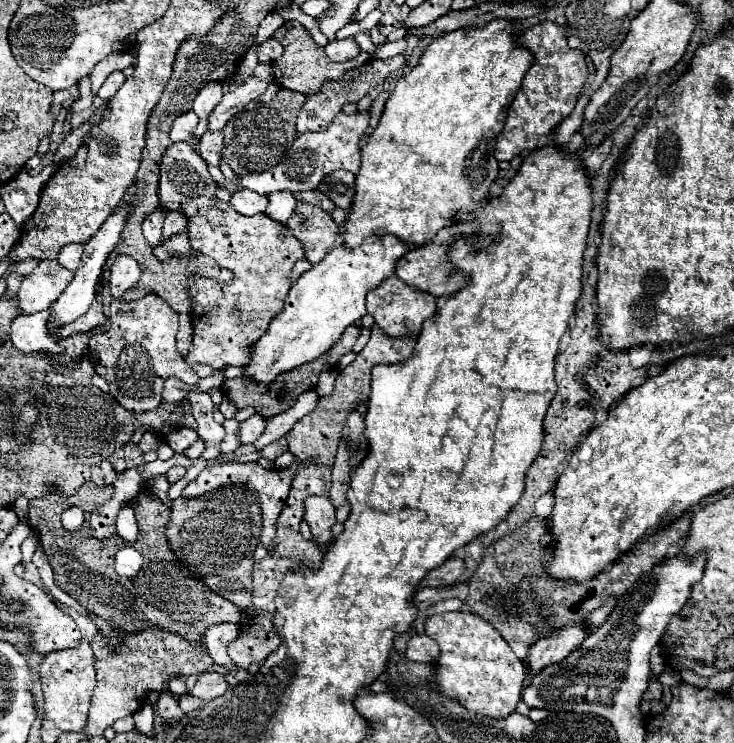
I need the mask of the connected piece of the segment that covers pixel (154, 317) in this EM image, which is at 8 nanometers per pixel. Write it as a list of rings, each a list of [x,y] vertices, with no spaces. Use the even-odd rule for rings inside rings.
[[[148,294],[134,302],[116,302],[110,304],[110,330],[94,334],[90,338],[88,358],[92,360],[96,372],[110,384],[110,394],[128,410],[128,412],[148,412],[154,410],[162,400],[162,386],[168,376],[178,376],[184,382],[198,382],[198,374],[188,368],[184,358],[176,350],[176,332],[178,332],[178,314],[156,294]]]

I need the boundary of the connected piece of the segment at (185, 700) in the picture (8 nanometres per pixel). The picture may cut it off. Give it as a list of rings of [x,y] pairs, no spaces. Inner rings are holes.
[[[182,696],[182,700],[180,700],[180,708],[184,712],[194,712],[194,710],[200,710],[202,706],[204,706],[204,700],[194,698],[194,696]]]

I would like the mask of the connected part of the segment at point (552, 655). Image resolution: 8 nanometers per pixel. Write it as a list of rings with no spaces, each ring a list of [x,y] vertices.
[[[576,624],[570,628],[560,628],[560,632],[554,632],[548,638],[540,638],[536,644],[530,646],[528,654],[522,658],[526,672],[534,676],[538,670],[544,670],[548,664],[558,664],[574,648],[578,648],[586,636],[588,632],[580,624]]]

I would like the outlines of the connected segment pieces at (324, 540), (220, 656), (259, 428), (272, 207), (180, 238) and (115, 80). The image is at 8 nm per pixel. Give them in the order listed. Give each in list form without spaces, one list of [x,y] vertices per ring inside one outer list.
[[[310,496],[306,502],[306,514],[304,520],[308,522],[310,530],[312,530],[312,538],[320,544],[326,546],[334,540],[332,536],[332,526],[336,524],[334,518],[334,506],[328,498],[320,498],[320,496]]]
[[[216,624],[216,626],[210,626],[206,630],[204,642],[206,642],[206,648],[208,648],[214,664],[230,666],[230,668],[234,666],[234,662],[226,654],[226,644],[236,640],[238,634],[240,634],[240,626],[238,624]]]
[[[254,414],[254,416],[250,416],[248,420],[240,422],[238,440],[240,440],[242,444],[252,444],[252,442],[264,432],[264,428],[266,428],[266,420],[264,420],[262,416]]]
[[[272,192],[272,194],[268,194],[268,206],[266,206],[264,214],[276,222],[286,224],[286,220],[292,216],[296,202],[298,200],[290,192]]]
[[[184,232],[170,236],[168,240],[164,240],[164,242],[160,244],[160,248],[162,248],[164,252],[174,252],[174,254],[194,254],[194,250],[190,248],[188,236],[186,236]]]
[[[112,72],[106,80],[104,80],[104,84],[102,84],[102,88],[98,90],[98,98],[100,100],[110,100],[118,90],[120,90],[120,86],[124,84],[124,80],[126,80],[126,76],[122,74],[122,72]]]

